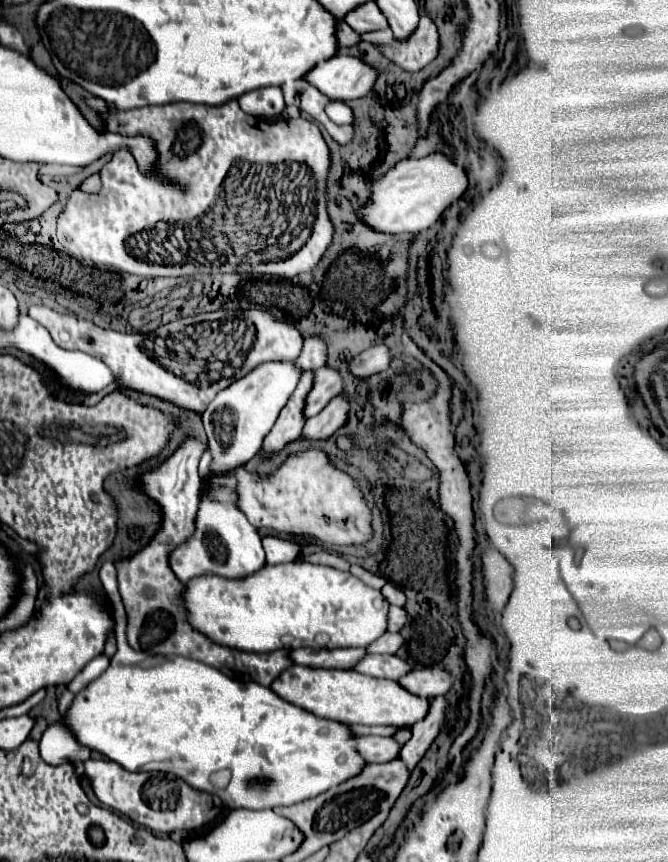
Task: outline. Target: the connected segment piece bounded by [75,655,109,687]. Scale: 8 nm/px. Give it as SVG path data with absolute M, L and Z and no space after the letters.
M99 655L99 657L95 657L93 661L89 661L89 663L85 665L85 669L75 677L75 687L85 687L85 685L89 685L89 681L93 681L95 677L99 677L99 675L107 669L107 665L109 665L109 659L107 659L105 655Z

